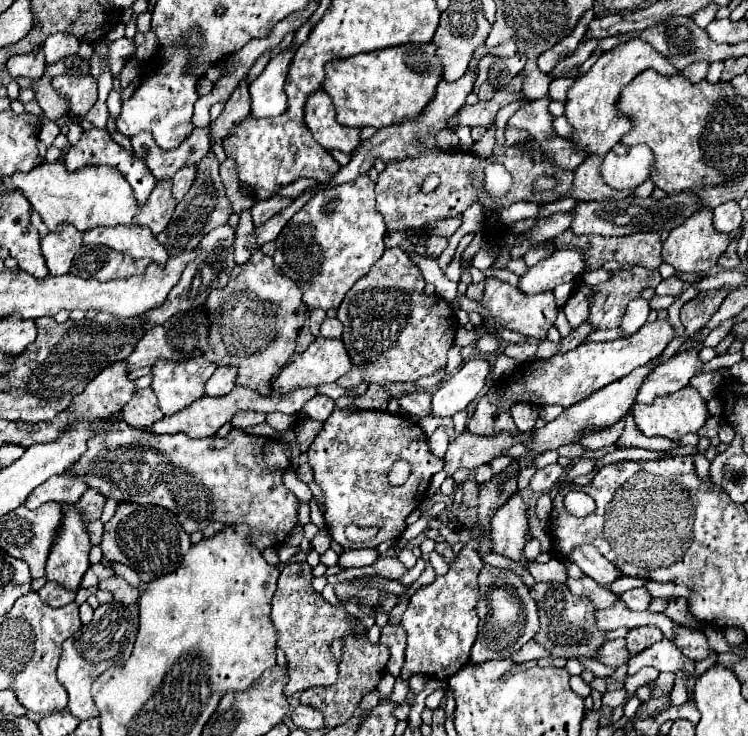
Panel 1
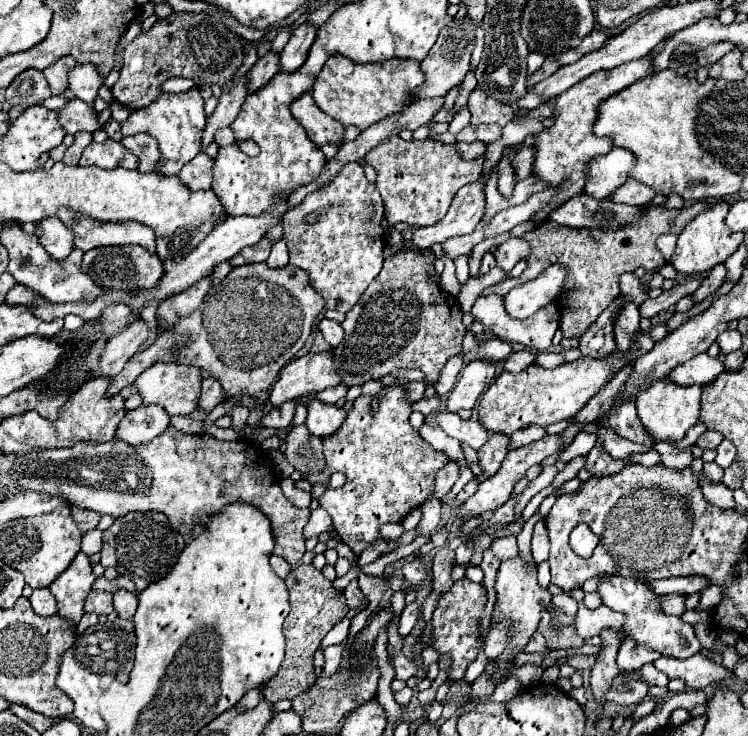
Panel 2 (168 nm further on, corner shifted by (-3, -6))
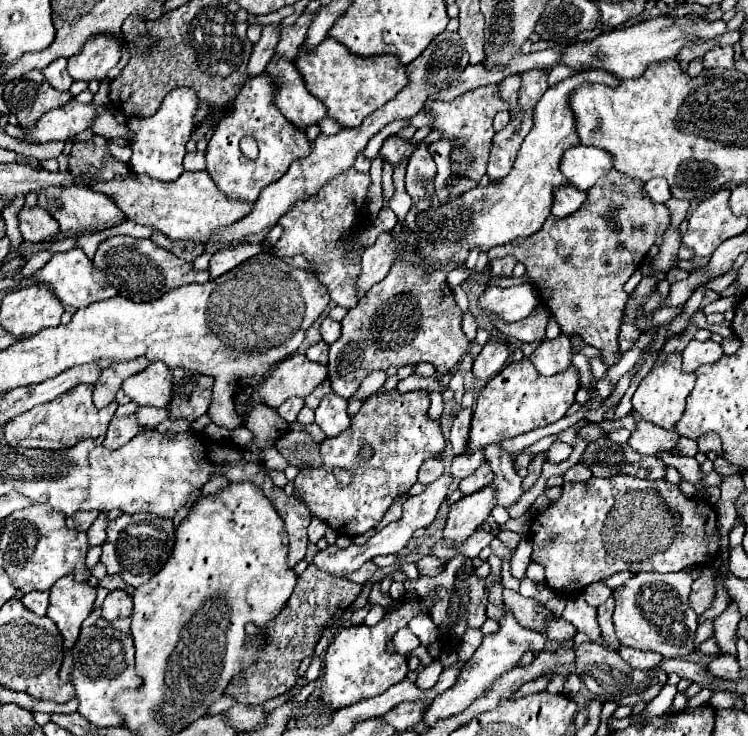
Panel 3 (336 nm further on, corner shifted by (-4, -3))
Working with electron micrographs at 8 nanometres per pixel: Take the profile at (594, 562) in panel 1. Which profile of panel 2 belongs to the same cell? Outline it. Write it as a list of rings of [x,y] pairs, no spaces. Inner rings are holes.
[[[603,575],[597,587],[603,603],[611,607],[613,611],[627,613],[627,621],[623,625],[625,631],[629,631],[629,637],[637,643],[645,643],[651,649],[659,651],[661,655],[675,657],[675,659],[689,659],[691,655],[697,655],[701,651],[699,639],[693,633],[693,627],[683,623],[679,617],[669,617],[659,611],[659,599],[657,595],[637,579],[627,579],[621,575]]]

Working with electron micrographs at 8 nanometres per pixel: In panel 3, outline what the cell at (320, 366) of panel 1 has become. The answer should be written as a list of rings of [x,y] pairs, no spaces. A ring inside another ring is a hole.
[[[292,354],[278,366],[274,366],[272,372],[268,372],[258,388],[258,396],[262,404],[278,408],[284,400],[292,396],[306,398],[322,380],[326,380],[326,376],[326,366],[310,362],[304,354]]]

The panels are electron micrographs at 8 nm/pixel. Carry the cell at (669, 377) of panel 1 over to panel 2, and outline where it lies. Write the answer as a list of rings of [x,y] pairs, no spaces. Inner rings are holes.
[[[703,353],[703,355],[697,355],[695,359],[691,359],[691,363],[681,363],[679,367],[675,367],[675,371],[671,371],[671,375],[667,379],[681,387],[709,385],[723,371],[725,371],[725,367],[719,359],[713,359],[707,353]]]

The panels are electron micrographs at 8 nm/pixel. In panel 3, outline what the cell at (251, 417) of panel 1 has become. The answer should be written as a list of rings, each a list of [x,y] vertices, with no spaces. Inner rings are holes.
[[[290,398],[290,400],[286,400],[286,402],[278,408],[278,414],[280,414],[286,422],[294,422],[296,416],[298,416],[298,412],[302,410],[302,406],[304,406],[304,400],[302,400],[302,398]]]

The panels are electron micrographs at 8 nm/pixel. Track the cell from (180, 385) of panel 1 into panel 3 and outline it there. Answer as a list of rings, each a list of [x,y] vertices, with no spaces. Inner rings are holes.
[[[152,362],[146,370],[126,378],[122,390],[138,406],[156,406],[166,408],[172,392],[172,374],[166,364]]]

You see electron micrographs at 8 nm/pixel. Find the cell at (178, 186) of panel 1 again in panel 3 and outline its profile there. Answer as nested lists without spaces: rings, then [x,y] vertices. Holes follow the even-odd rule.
[[[188,152],[184,156],[184,168],[186,170],[206,170],[206,158],[204,158],[204,152]]]

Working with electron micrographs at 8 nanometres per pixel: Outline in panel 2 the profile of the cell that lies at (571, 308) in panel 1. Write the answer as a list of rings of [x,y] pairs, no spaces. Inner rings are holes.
[[[697,201],[693,205],[687,205],[683,209],[663,209],[663,207],[649,207],[647,213],[637,221],[631,223],[619,231],[599,231],[599,229],[571,229],[563,227],[551,219],[545,219],[541,225],[537,225],[533,231],[525,233],[523,239],[531,245],[531,255],[527,257],[529,267],[516,278],[507,278],[504,282],[492,285],[482,292],[482,296],[495,293],[505,296],[513,288],[521,283],[535,279],[541,271],[547,269],[547,265],[561,261],[569,267],[567,283],[563,285],[563,291],[557,297],[557,307],[561,311],[561,333],[565,337],[581,337],[583,331],[599,317],[599,313],[619,297],[619,285],[617,279],[621,273],[631,273],[637,267],[645,267],[647,271],[659,271],[667,261],[657,249],[655,241],[659,235],[673,233],[679,235],[683,227],[695,219],[701,211],[709,209],[709,201]]]

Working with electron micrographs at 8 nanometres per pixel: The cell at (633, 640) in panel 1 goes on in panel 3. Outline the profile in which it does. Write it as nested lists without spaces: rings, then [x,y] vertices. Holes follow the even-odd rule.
[[[620,648],[620,656],[632,666],[632,668],[638,668],[638,670],[652,670],[660,664],[662,656],[656,656],[656,652],[642,652],[642,650],[636,650],[636,648]]]

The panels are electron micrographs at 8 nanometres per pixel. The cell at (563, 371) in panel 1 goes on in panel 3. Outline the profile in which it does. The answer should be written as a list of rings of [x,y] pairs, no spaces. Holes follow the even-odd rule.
[[[524,358],[522,362],[508,364],[496,378],[492,378],[480,390],[476,398],[466,454],[474,454],[490,444],[498,444],[506,438],[514,438],[518,434],[526,434],[534,428],[560,420],[566,414],[566,410],[574,404],[574,394],[578,386],[578,370],[574,366],[570,366],[562,374],[546,378],[532,368],[532,362],[528,358]]]

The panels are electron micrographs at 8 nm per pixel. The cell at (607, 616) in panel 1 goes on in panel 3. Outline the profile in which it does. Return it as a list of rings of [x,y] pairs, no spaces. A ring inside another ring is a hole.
[[[550,618],[550,620],[546,620],[544,634],[546,634],[546,638],[562,642],[562,640],[572,638],[576,634],[576,628],[570,622],[566,622],[564,618]]]

